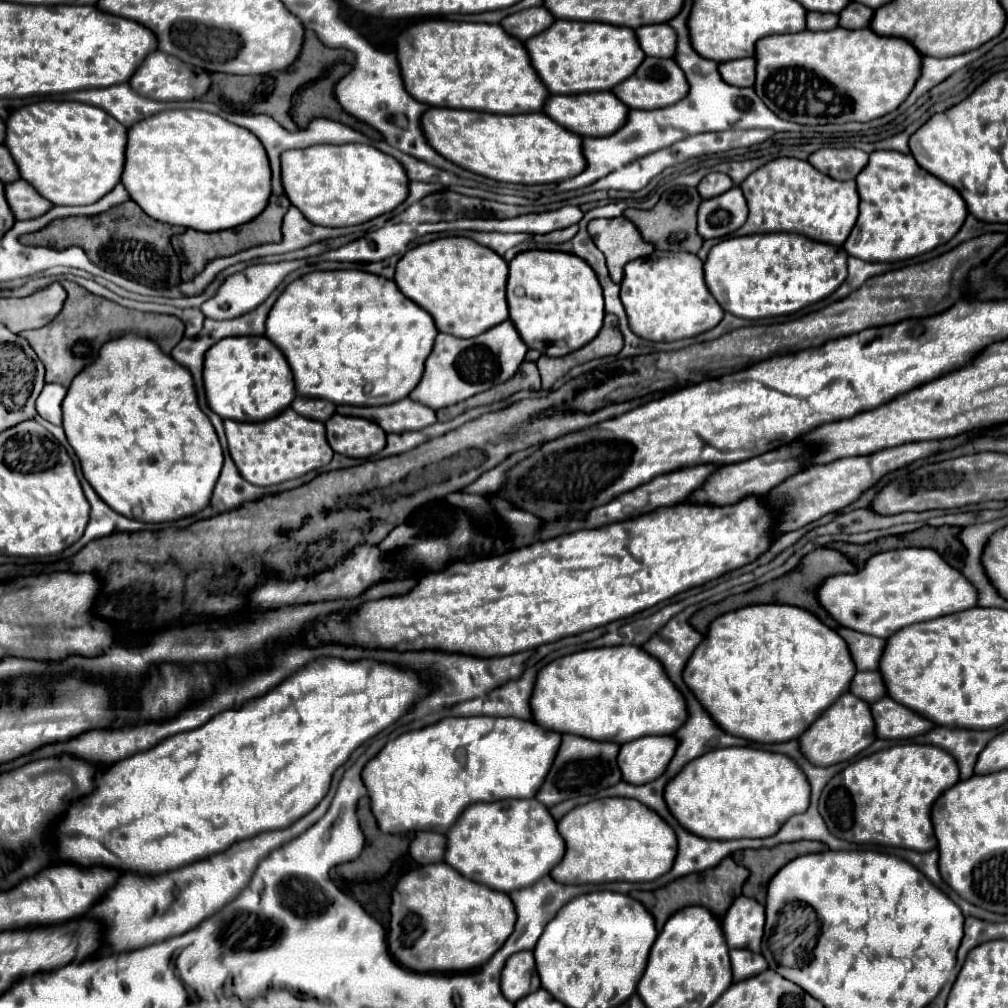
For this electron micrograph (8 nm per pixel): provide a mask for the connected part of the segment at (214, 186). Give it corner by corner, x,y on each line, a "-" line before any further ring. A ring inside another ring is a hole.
171,110
161,112
129,128
125,152
125,170
121,182
131,198
155,220
195,228
201,232
217,232
241,226
257,218
271,196
271,166
259,138
247,128
239,128
229,120
203,110

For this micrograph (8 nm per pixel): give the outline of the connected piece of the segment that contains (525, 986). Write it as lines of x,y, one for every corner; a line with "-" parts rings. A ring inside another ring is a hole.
517,952
511,956
501,972
501,992
507,1000
517,1002
541,987
540,978
535,973
533,952

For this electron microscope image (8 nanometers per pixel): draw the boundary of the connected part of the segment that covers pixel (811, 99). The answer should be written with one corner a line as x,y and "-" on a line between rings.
835,28
831,32
803,30
797,34
773,34
757,44
755,60
759,64
757,80
753,86
757,96
779,118
807,126
869,122
881,118
897,110
907,100
923,68
923,54
915,46
911,46
911,42
907,42
905,38
879,36
871,28
865,30

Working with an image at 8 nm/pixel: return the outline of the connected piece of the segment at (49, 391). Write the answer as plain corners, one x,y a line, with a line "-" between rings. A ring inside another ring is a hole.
45,384
39,400
37,400
37,412
51,424
61,426
61,404
65,398
65,388
59,384

